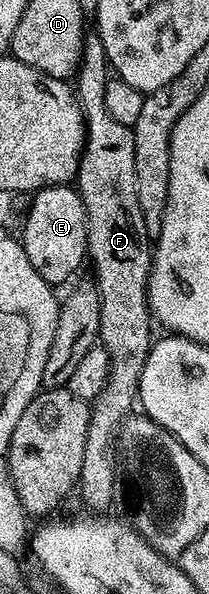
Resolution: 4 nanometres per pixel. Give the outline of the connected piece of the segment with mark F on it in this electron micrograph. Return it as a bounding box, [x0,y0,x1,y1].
[73,31,153,513]

